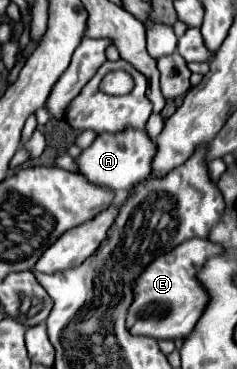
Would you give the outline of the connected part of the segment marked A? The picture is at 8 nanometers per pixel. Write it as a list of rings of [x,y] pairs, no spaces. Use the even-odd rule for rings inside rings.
[[[122,130],[122,134],[100,134],[90,148],[76,160],[80,174],[98,186],[112,188],[116,194],[126,194],[134,184],[150,178],[150,158],[154,158],[154,140],[146,130]]]

